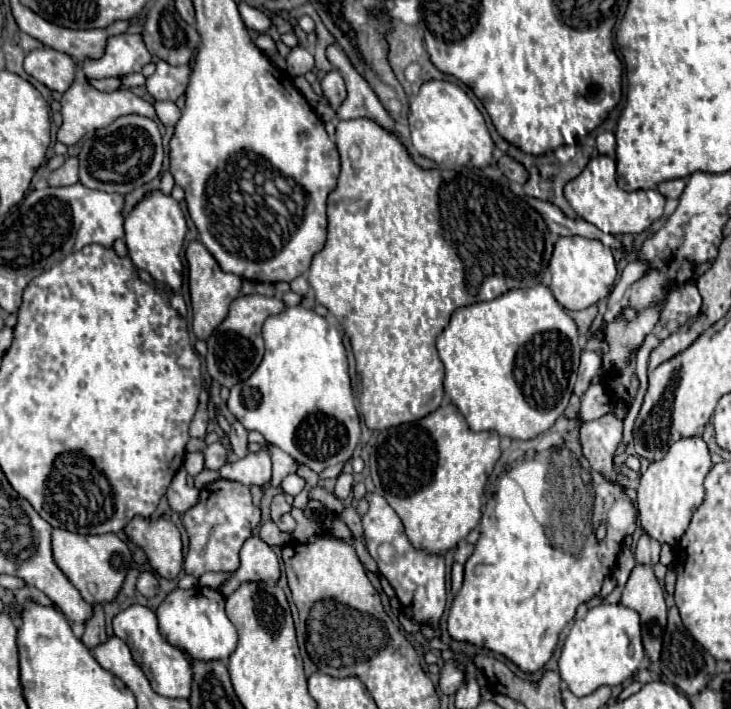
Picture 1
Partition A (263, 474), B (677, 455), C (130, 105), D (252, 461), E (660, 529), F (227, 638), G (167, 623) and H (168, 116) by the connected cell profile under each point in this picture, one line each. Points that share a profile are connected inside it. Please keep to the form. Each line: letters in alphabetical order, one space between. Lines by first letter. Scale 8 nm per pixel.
A D
B E
C
F G
H

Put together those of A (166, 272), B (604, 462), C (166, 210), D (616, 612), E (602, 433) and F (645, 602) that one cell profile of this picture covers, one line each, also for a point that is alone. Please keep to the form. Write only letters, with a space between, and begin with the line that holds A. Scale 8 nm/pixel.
A C
B E
D
F

